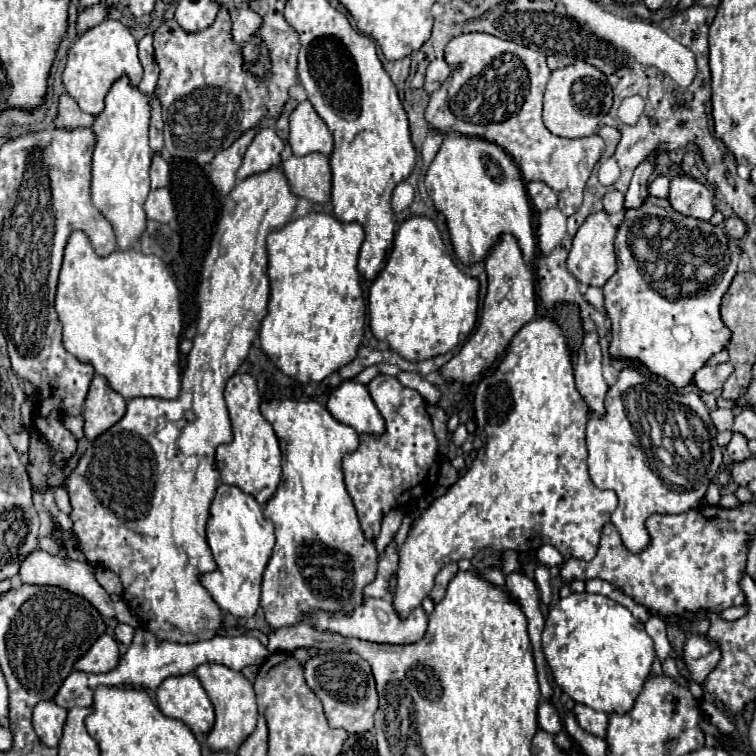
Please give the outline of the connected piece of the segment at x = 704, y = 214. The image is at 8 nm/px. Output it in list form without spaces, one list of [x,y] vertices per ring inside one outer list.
[[[678,176],[670,182],[668,200],[676,212],[702,222],[708,222],[716,212],[712,192],[690,176]]]

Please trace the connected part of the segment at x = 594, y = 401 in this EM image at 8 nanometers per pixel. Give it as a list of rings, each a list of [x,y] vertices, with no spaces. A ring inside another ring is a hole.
[[[592,330],[584,336],[582,346],[578,348],[576,354],[576,388],[588,408],[592,412],[602,414],[604,412],[604,396],[608,390],[608,384],[604,382],[602,376],[602,352],[600,352],[600,342],[598,342],[598,332]]]

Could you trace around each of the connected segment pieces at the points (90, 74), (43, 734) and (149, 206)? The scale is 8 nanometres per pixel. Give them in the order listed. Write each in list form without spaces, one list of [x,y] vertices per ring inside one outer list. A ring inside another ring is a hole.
[[[106,18],[98,26],[86,30],[68,50],[66,68],[62,72],[62,84],[66,94],[70,94],[82,112],[88,112],[92,116],[100,114],[104,108],[104,96],[108,94],[108,88],[112,82],[120,76],[130,76],[132,84],[138,86],[142,78],[142,66],[138,60],[138,48],[134,36],[128,32],[124,24],[118,20]]]
[[[42,700],[36,704],[34,714],[32,714],[32,726],[38,738],[46,746],[58,746],[60,736],[62,736],[62,726],[66,720],[66,708],[60,708],[52,700]]]
[[[168,188],[152,190],[146,204],[144,204],[144,210],[146,210],[148,220],[168,224],[174,218],[174,204],[172,204]]]

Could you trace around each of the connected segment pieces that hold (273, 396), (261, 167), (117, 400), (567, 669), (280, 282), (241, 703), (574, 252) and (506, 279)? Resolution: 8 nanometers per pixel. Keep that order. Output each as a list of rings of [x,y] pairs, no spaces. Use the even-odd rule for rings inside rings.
[[[268,382],[268,392],[262,394],[260,412],[272,424],[282,450],[282,482],[276,494],[264,506],[264,516],[272,520],[276,530],[276,546],[262,580],[260,606],[264,608],[266,622],[270,628],[290,626],[300,622],[302,614],[308,614],[314,608],[350,612],[356,608],[356,604],[360,604],[362,588],[374,580],[378,566],[376,548],[360,530],[352,498],[348,496],[342,478],[342,456],[358,448],[358,434],[354,428],[338,422],[316,400],[300,402],[276,394],[272,382]]]
[[[260,128],[244,154],[242,166],[236,174],[238,182],[242,182],[252,174],[264,172],[272,166],[278,166],[282,148],[284,148],[284,142],[278,138],[278,134],[272,128]]]
[[[94,376],[84,404],[84,436],[96,440],[118,424],[126,412],[126,400],[114,392],[102,376]]]
[[[570,594],[558,600],[542,634],[546,662],[556,684],[580,704],[606,714],[624,714],[634,706],[654,662],[654,642],[630,610],[602,594]]]
[[[310,212],[268,234],[270,302],[268,316],[260,326],[260,344],[276,368],[302,384],[322,382],[332,372],[356,358],[366,320],[366,304],[360,288],[360,272],[356,266],[362,242],[364,230],[360,224],[344,224],[324,212]]]
[[[208,662],[208,664],[202,664],[196,668],[194,672],[212,706],[214,706],[214,712],[216,712],[216,722],[214,722],[214,728],[212,732],[208,734],[208,746],[210,750],[220,750],[220,748],[232,748],[232,752],[238,750],[238,746],[252,734],[252,730],[256,728],[256,716],[258,716],[258,710],[256,710],[256,694],[254,694],[254,688],[252,684],[236,670],[224,666],[224,664],[216,664],[216,662]]]
[[[604,210],[592,212],[572,240],[572,248],[568,254],[568,270],[586,286],[604,286],[606,280],[616,272],[616,254],[614,254],[614,236],[616,228],[612,226],[608,214]]]
[[[502,234],[496,240],[496,244],[490,248],[484,260],[484,266],[488,287],[478,328],[472,334],[472,338],[462,346],[462,350],[448,364],[444,364],[444,368],[440,368],[440,374],[444,378],[452,378],[464,384],[474,382],[482,372],[486,372],[498,360],[498,356],[506,352],[510,340],[518,334],[518,330],[528,322],[532,322],[536,316],[534,274],[532,274],[532,268],[526,264],[524,254],[512,234]],[[508,294],[514,296],[514,302],[508,300]]]

